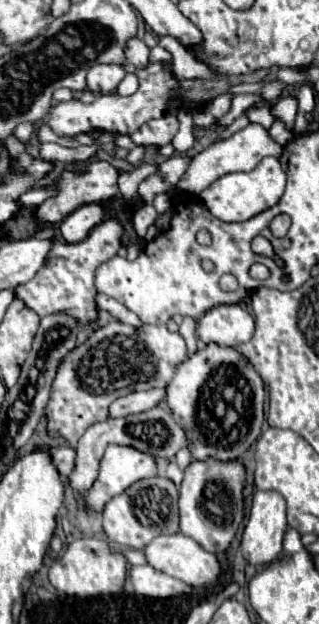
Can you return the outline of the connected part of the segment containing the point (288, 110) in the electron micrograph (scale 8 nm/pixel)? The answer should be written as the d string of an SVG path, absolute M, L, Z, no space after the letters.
M286 97L286 99L280 99L272 109L272 115L282 119L286 123L288 129L292 129L294 125L294 117L296 117L296 111L298 111L298 101L292 99L292 97Z

